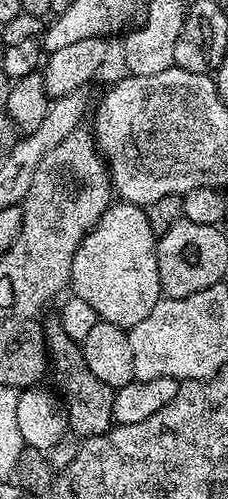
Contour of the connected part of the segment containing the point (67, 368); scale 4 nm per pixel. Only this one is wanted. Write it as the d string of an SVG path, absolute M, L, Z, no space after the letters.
M54 320L48 326L48 349L52 359L53 373L58 373L58 386L62 389L65 409L68 411L68 426L82 440L106 434L114 422L114 391L115 387L104 384L104 380L96 380L88 364L84 364L82 347L64 332L61 321Z

